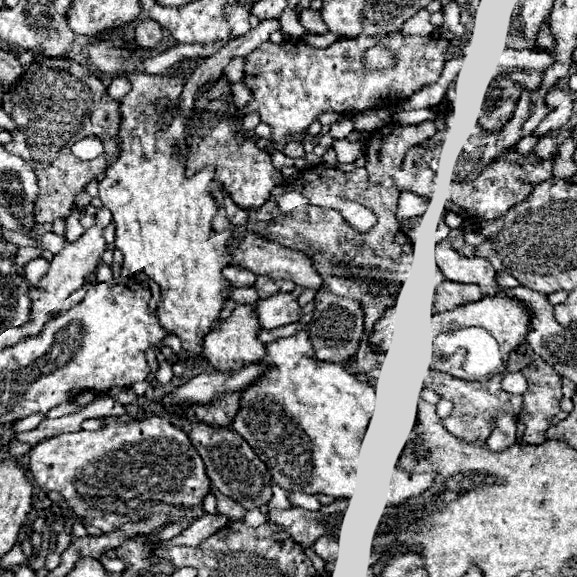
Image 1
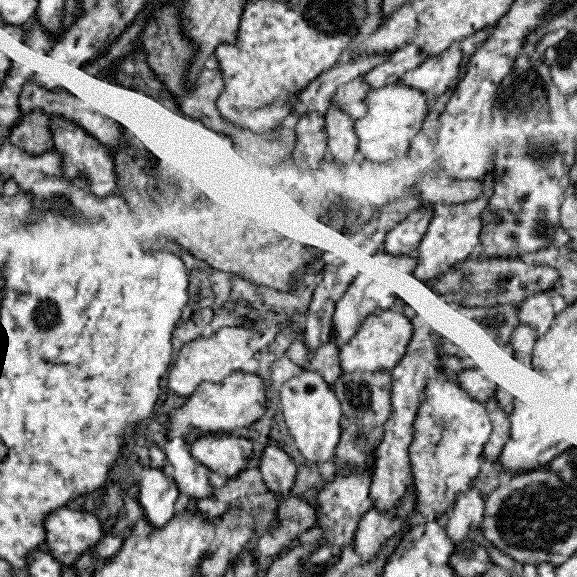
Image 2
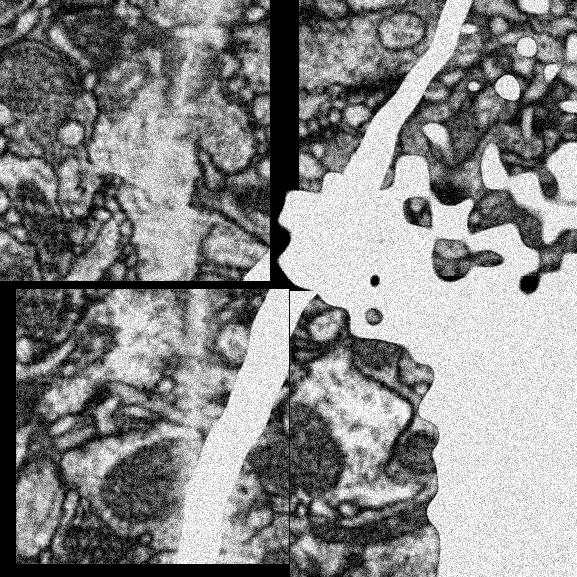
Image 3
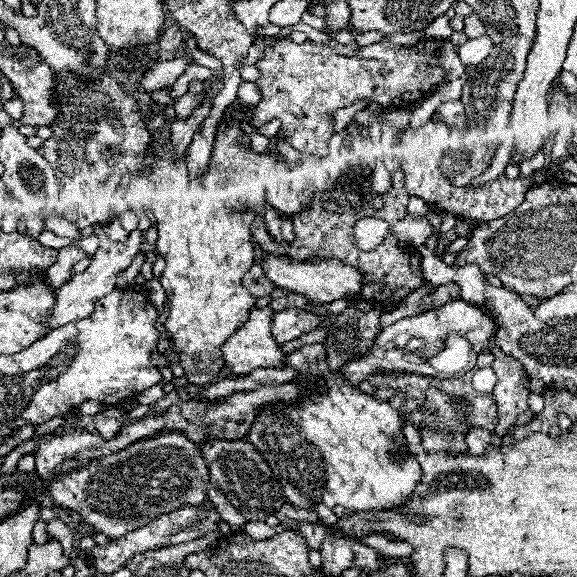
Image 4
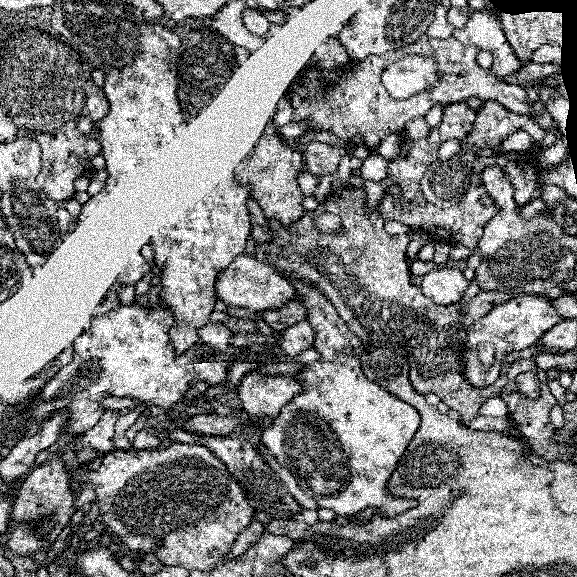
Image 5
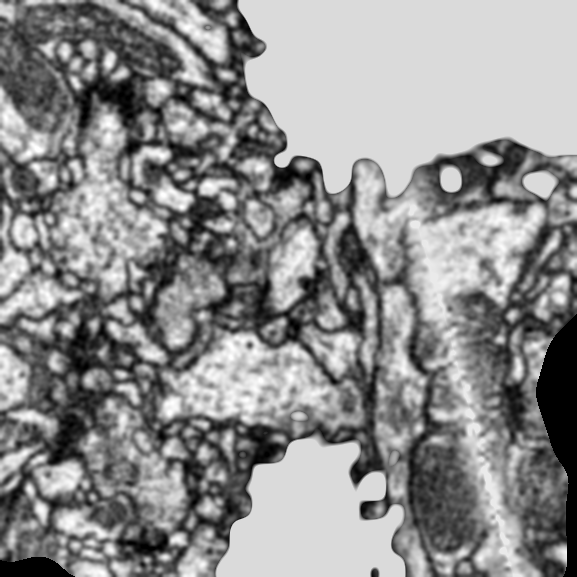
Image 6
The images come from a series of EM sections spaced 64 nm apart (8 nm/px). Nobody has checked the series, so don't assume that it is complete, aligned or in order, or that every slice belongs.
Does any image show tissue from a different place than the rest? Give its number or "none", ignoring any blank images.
2

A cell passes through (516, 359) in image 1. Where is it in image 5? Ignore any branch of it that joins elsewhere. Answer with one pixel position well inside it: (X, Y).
(364, 273)

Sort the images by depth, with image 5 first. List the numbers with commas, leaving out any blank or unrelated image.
5, 3, 1, 4, 6

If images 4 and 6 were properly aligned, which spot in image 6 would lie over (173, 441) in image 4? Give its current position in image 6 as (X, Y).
(412, 452)

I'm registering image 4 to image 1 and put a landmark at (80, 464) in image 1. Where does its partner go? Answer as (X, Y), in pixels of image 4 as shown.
(90, 472)

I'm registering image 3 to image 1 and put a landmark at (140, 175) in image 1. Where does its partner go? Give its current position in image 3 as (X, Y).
(124, 165)

